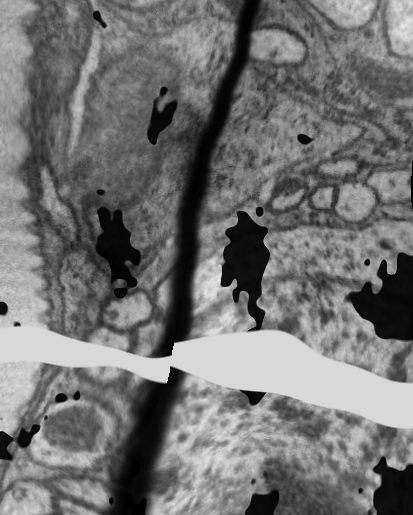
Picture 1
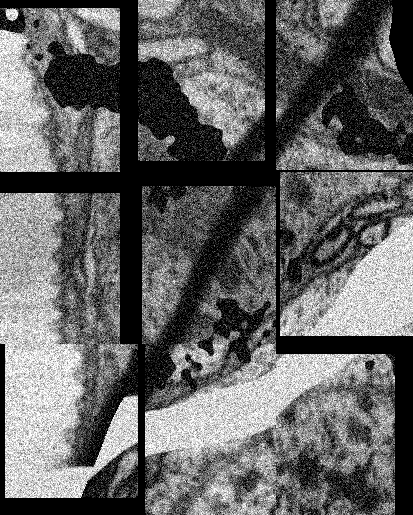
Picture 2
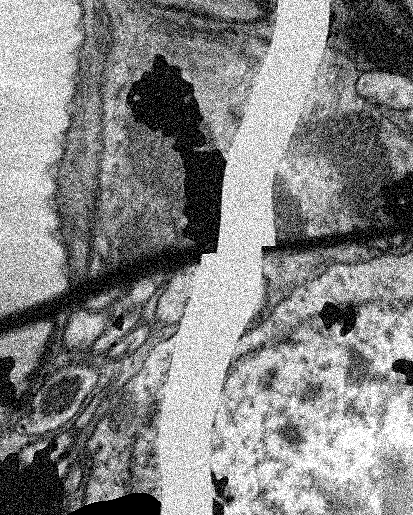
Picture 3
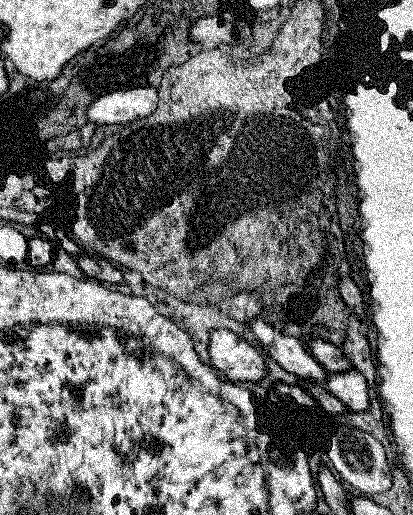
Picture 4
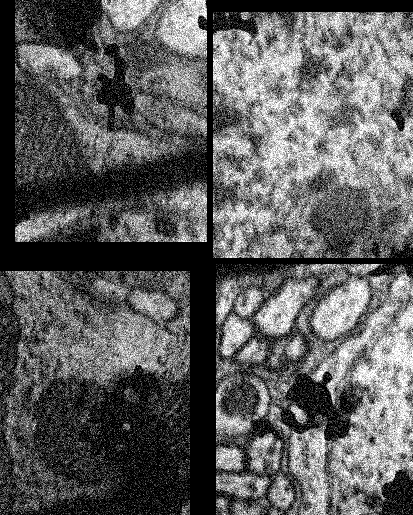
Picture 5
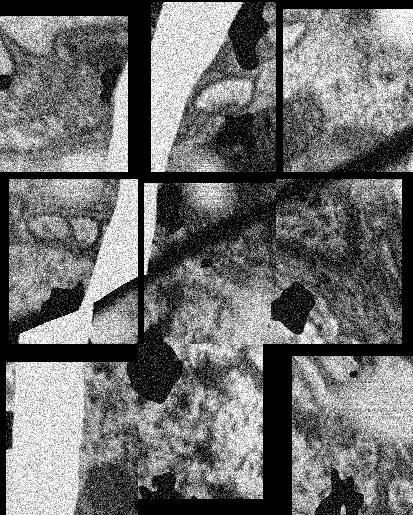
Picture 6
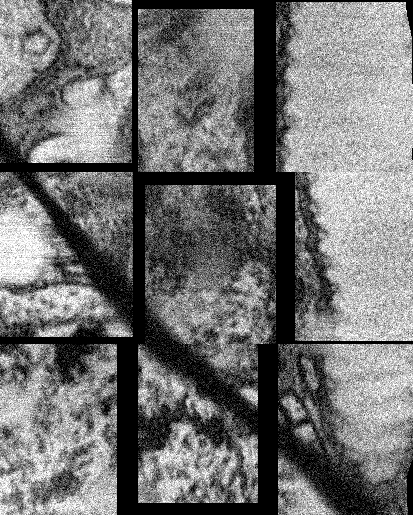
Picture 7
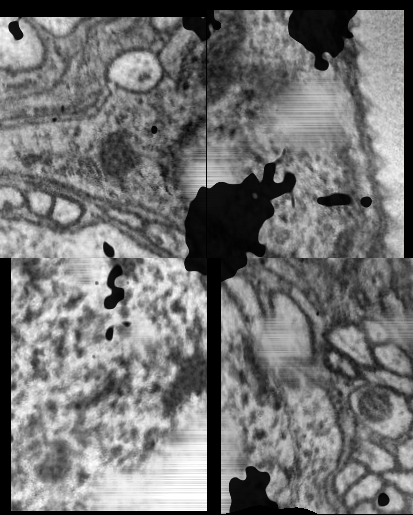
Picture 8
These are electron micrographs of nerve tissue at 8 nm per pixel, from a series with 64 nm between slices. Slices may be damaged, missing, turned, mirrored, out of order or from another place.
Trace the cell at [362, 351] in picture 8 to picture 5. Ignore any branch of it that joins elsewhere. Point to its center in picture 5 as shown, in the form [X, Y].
[276, 319]

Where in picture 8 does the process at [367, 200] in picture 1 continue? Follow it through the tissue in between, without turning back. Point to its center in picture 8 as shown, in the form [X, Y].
[40, 203]

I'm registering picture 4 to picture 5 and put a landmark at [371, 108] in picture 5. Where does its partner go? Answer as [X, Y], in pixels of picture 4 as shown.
[29, 423]

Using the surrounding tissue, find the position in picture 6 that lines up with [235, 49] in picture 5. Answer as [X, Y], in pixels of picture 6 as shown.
[214, 335]

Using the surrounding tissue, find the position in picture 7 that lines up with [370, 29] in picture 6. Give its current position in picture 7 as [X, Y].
[183, 65]

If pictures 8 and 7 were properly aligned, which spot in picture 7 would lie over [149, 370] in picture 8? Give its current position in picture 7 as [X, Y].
[104, 455]

